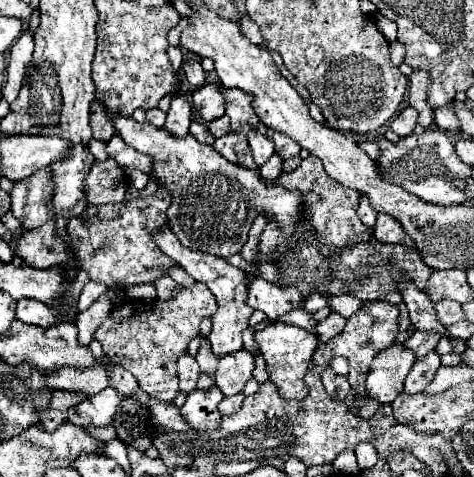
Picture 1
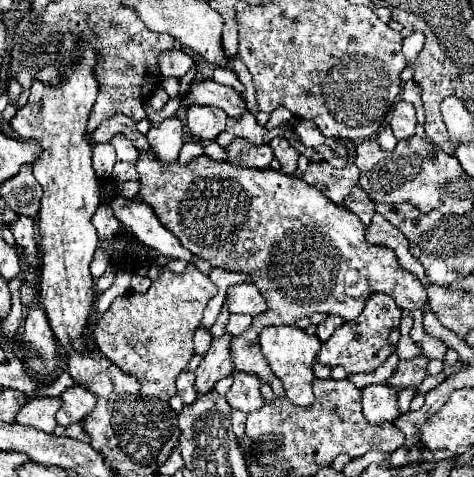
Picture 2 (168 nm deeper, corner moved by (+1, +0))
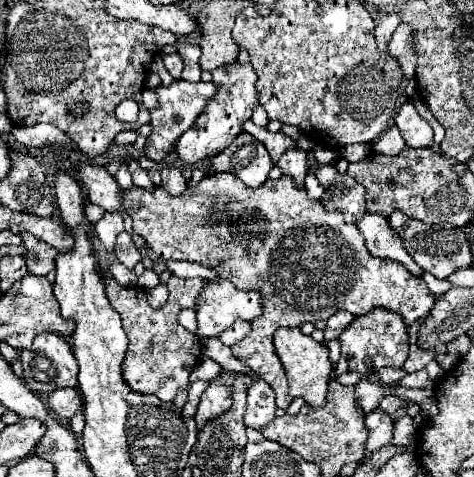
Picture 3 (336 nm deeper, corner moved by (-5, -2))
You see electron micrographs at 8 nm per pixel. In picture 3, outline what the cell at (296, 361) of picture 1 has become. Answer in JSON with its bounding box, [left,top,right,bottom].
[273,327,331,407]

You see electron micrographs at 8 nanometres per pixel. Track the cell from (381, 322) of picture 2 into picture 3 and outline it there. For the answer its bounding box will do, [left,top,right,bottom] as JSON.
[335,307,409,373]

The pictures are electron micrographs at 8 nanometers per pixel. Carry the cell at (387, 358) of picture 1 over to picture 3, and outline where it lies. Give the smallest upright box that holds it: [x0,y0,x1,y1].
[363,411,395,461]

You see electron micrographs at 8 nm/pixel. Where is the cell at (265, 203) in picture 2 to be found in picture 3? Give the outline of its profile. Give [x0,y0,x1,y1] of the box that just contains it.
[125,173,435,409]

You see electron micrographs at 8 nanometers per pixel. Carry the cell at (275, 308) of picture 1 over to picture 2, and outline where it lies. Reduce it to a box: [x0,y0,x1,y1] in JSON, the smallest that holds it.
[227,283,267,315]

